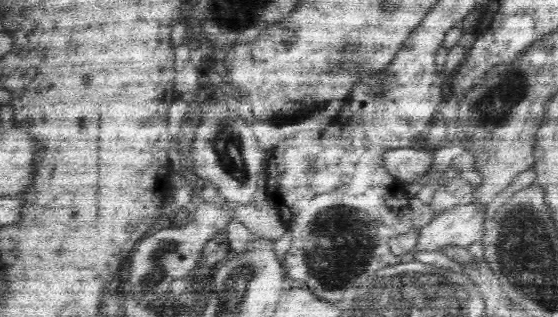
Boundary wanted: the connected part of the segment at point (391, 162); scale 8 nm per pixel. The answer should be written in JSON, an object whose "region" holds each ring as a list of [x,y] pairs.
{"region":[[[405,147],[388,150],[383,155],[386,172],[402,184],[415,182],[415,179],[432,169],[433,149],[426,147]]]}

